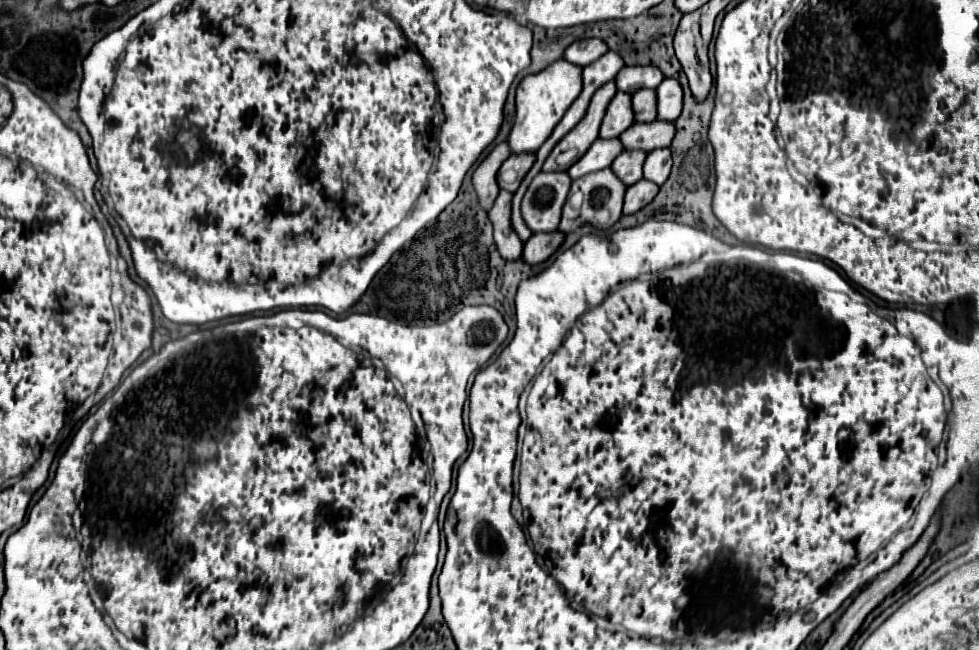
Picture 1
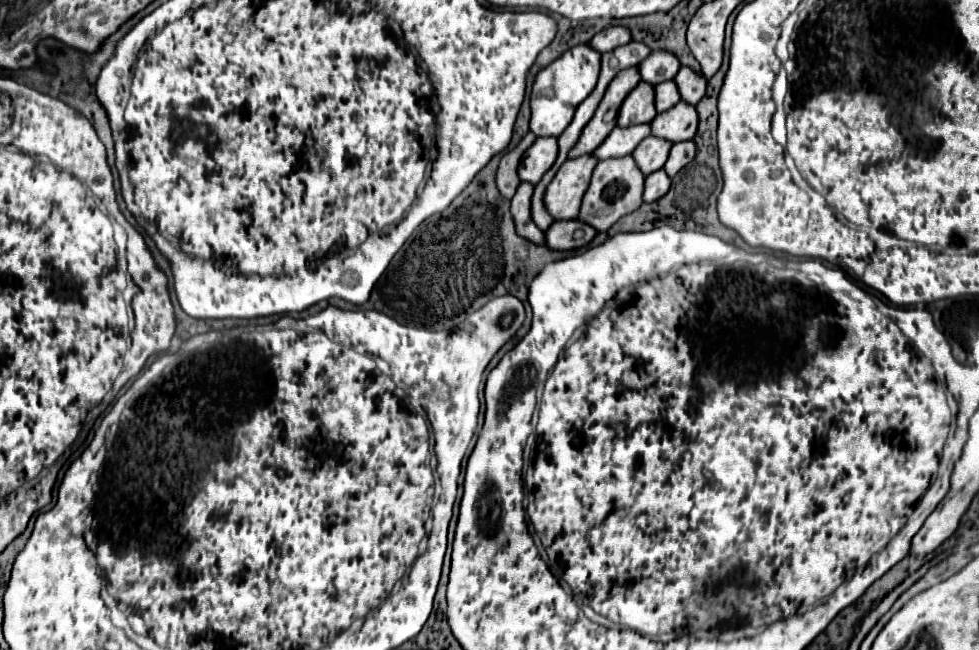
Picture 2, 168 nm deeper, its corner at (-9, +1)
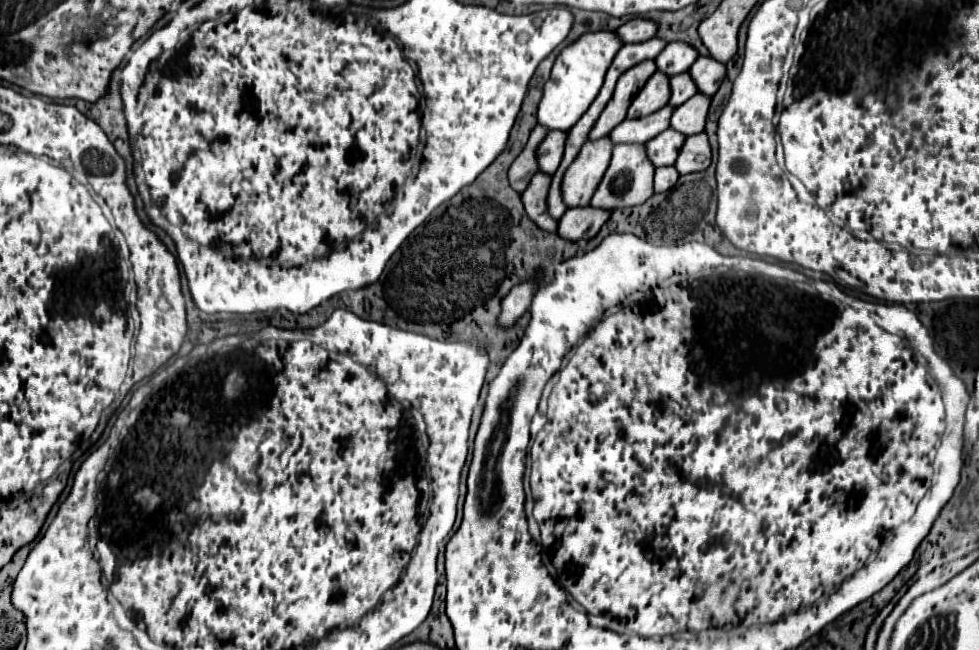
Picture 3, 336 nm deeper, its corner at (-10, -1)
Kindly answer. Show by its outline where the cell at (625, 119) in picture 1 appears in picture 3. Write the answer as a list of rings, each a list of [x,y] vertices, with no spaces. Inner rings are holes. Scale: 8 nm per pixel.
[[[656,72],[650,76],[650,80],[644,84],[644,88],[638,92],[638,96],[632,100],[628,108],[628,118],[644,118],[648,114],[654,114],[656,110],[664,108],[670,98],[670,84],[668,76],[662,72]]]

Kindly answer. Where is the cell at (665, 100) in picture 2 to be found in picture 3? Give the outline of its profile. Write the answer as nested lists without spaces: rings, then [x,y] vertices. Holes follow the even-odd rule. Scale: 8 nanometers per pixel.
[[[688,72],[684,74],[678,74],[678,76],[672,76],[670,78],[670,100],[668,100],[668,106],[676,108],[680,104],[684,104],[686,100],[690,100],[694,94],[696,94],[696,86],[690,78]]]

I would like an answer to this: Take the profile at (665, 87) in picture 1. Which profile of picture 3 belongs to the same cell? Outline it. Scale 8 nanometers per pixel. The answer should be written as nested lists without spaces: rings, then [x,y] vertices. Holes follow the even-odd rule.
[[[698,58],[692,64],[692,68],[688,70],[688,74],[694,78],[698,92],[702,92],[706,96],[714,96],[720,82],[726,76],[726,66],[716,62],[714,58]]]

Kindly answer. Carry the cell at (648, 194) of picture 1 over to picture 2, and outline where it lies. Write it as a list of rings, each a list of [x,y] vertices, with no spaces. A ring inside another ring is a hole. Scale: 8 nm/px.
[[[657,170],[657,172],[649,174],[647,180],[645,180],[643,200],[645,200],[645,202],[655,202],[655,200],[659,200],[661,196],[665,196],[665,194],[669,192],[669,186],[671,186],[671,178],[667,176],[665,170]]]

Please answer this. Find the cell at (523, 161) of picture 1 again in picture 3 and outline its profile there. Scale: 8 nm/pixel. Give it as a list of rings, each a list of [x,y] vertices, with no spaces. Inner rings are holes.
[[[550,130],[542,144],[538,146],[538,170],[544,174],[554,174],[562,154],[564,154],[564,142],[566,142],[566,132],[560,130]]]

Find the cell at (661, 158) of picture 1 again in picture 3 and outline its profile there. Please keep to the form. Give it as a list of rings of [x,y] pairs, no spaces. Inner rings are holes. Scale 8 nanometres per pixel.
[[[694,134],[688,136],[684,140],[684,146],[678,154],[678,160],[674,164],[674,168],[678,170],[678,174],[690,174],[690,172],[698,172],[698,170],[706,170],[710,166],[710,144],[708,144],[708,136],[702,134]]]

